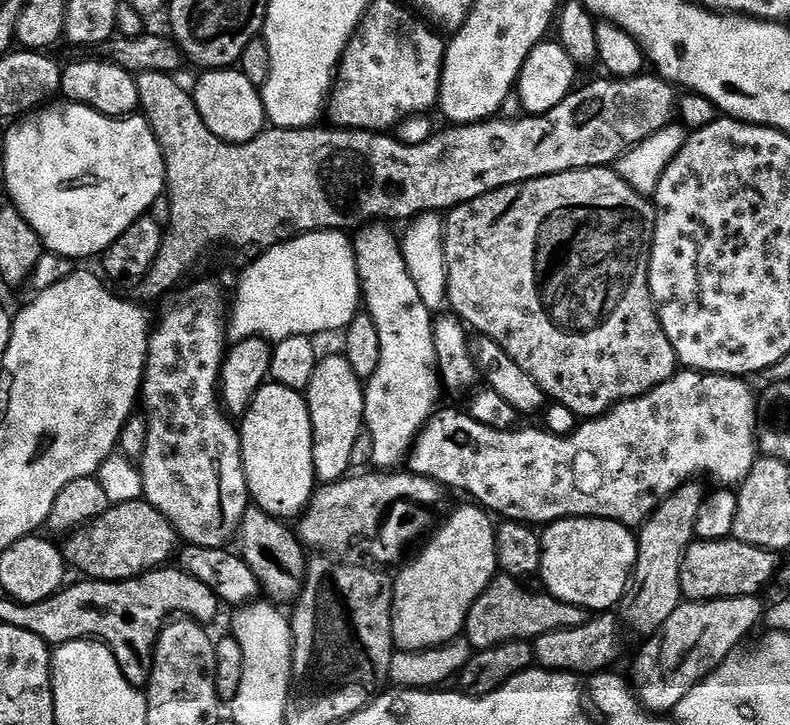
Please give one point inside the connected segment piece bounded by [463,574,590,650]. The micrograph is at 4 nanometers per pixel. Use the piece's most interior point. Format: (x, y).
(506, 611)

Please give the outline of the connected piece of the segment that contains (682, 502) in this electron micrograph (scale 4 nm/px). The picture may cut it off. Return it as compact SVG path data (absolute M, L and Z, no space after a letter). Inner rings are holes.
M685 482L676 491L669 493L664 500L660 501L655 512L644 521L639 529L636 541L636 568L632 571L630 587L624 591L624 596L620 599L618 616L623 627L625 624L626 627L633 628L640 638L647 638L656 633L666 622L666 618L670 618L670 614L674 614L674 610L679 608L682 603L680 567L684 551L688 549L689 544L693 543L696 534L694 522L698 518L698 506L702 506L706 495L705 489L700 489L694 483L696 482Z

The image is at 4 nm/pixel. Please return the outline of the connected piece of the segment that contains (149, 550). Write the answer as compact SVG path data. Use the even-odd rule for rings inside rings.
M143 498L111 505L98 518L75 529L68 538L62 544L64 559L89 580L134 580L167 565L178 548L172 523Z

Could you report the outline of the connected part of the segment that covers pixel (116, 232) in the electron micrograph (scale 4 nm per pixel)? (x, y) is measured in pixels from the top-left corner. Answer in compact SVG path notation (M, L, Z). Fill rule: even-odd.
M49 102L37 108L35 112L30 112L27 116L21 116L15 122L9 123L12 125L9 126L8 133L4 136L4 188L8 191L9 198L12 199L9 200L11 207L19 210L20 217L35 230L47 251L57 252L59 256L69 256L72 261L80 262L83 256L99 257L136 219L151 213L156 199L165 195L166 192L164 155L154 138L152 127L143 115L133 114L117 118L104 116L98 110L94 110L85 104L56 103Z

